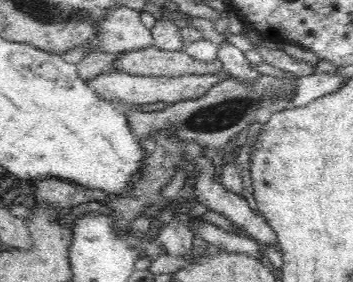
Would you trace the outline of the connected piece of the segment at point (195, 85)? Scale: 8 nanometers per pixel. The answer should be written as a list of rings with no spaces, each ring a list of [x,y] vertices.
[[[98,69],[92,80],[86,84],[93,90],[101,99],[107,101],[120,100],[129,104],[142,106],[143,104],[154,104],[163,102],[167,105],[175,104],[185,100],[195,100],[205,96],[215,84],[219,84],[221,79],[217,75],[199,75],[187,74],[183,76],[135,76],[126,72],[115,70],[114,72],[106,72]]]

